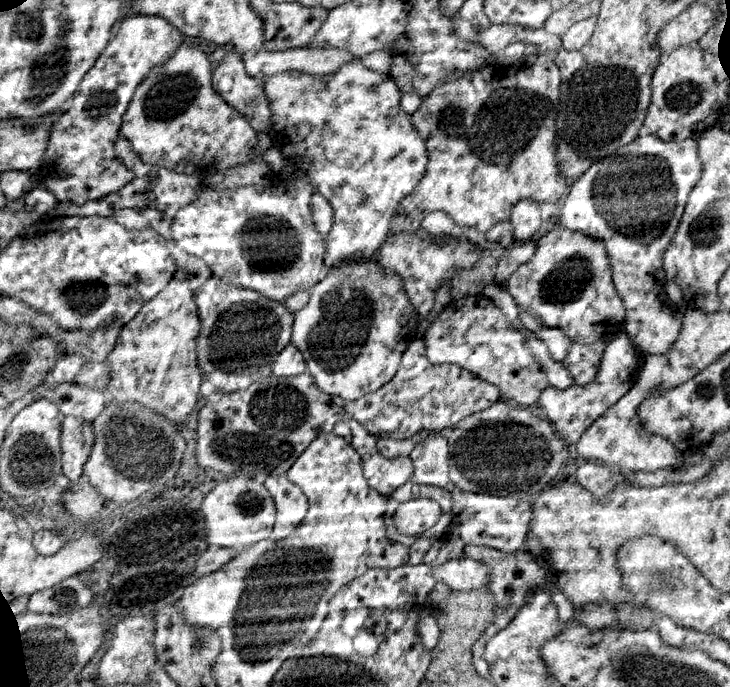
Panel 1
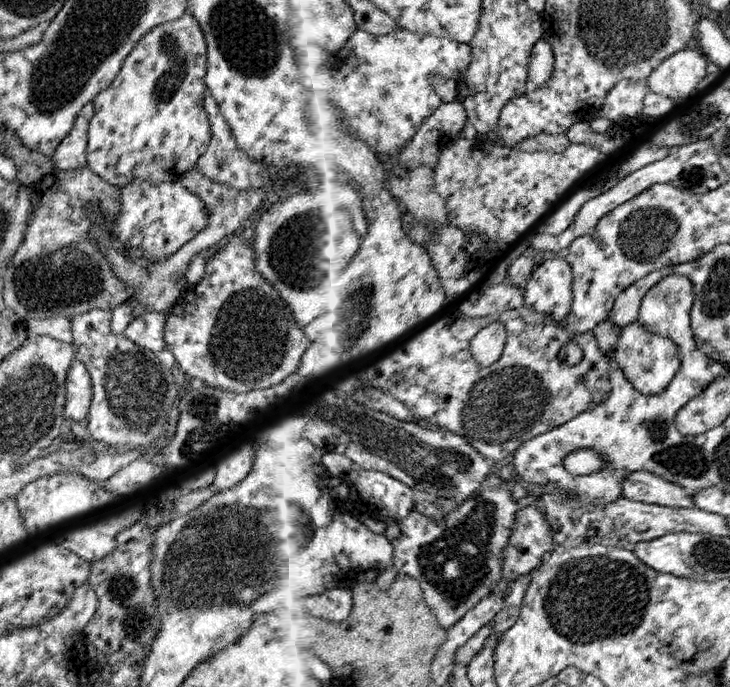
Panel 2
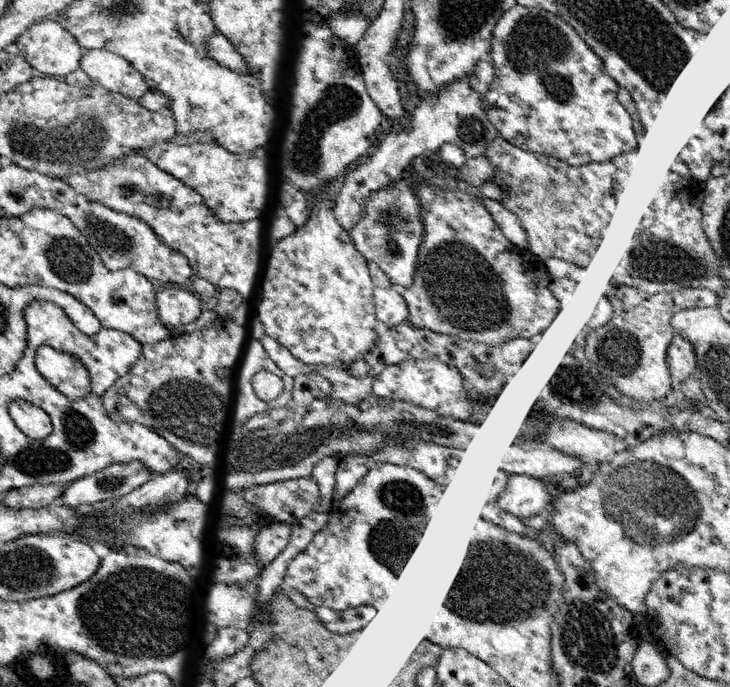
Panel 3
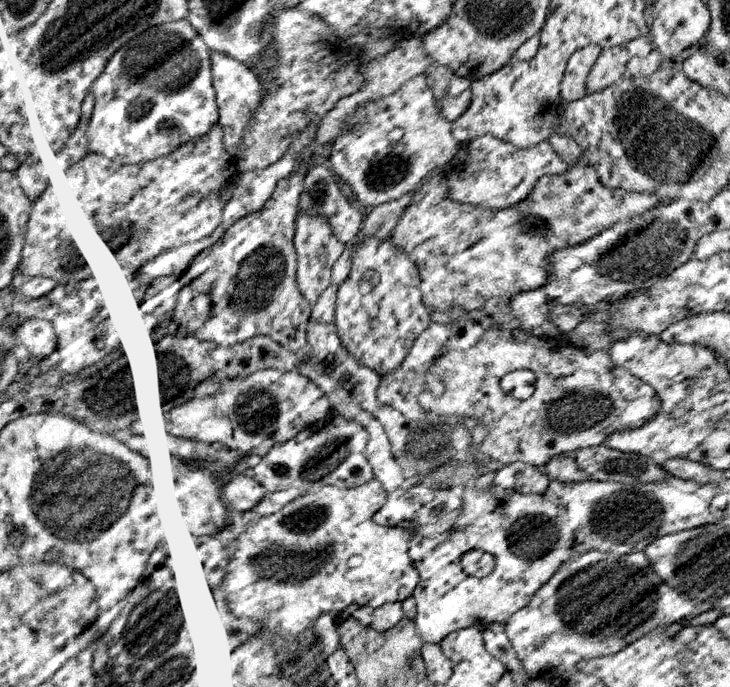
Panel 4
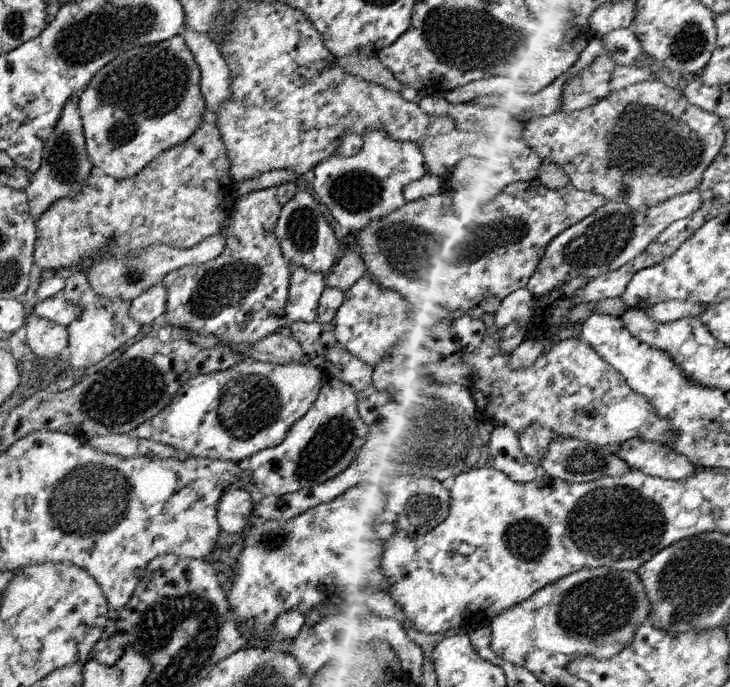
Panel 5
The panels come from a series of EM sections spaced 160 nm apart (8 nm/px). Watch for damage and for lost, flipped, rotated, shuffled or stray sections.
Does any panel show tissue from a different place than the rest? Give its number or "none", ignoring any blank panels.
none

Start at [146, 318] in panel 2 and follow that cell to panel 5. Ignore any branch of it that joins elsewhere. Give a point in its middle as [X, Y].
[150, 306]

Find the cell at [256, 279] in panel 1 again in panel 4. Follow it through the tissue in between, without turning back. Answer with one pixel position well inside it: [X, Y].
[317, 251]

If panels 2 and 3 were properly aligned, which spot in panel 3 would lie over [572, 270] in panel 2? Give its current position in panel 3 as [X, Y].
[145, 290]

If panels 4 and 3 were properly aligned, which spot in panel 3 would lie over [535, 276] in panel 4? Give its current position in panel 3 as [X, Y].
[205, 269]

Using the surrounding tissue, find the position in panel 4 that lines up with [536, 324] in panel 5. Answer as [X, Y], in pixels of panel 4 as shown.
[551, 332]

